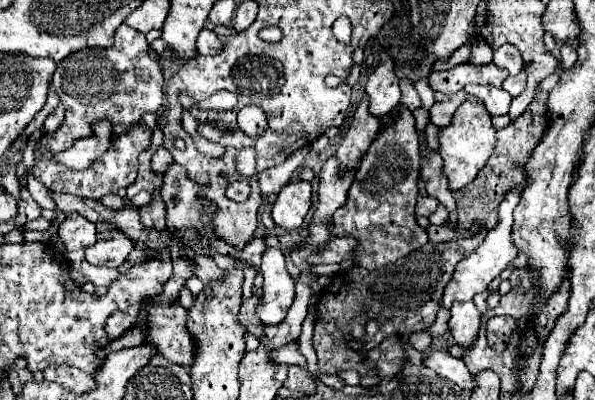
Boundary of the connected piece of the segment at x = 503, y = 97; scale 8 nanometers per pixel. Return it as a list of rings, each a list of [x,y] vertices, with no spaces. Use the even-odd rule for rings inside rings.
[[[467,85],[463,91],[467,91],[467,95],[473,95],[477,99],[481,99],[491,115],[505,115],[509,111],[511,95],[503,89],[483,87],[483,85]]]

